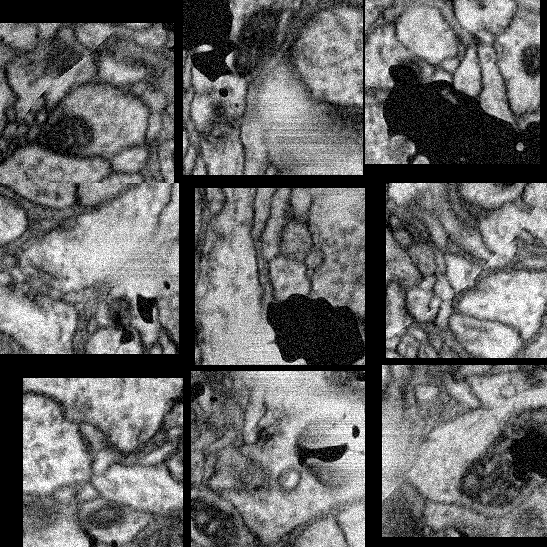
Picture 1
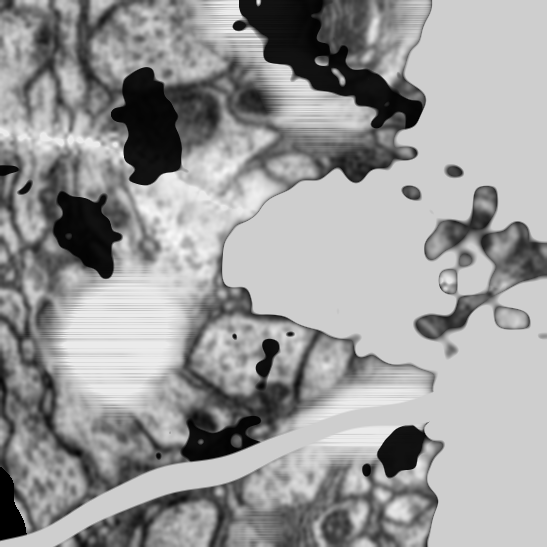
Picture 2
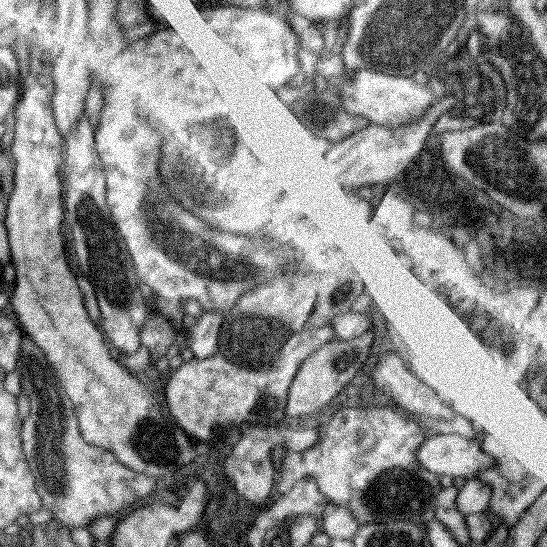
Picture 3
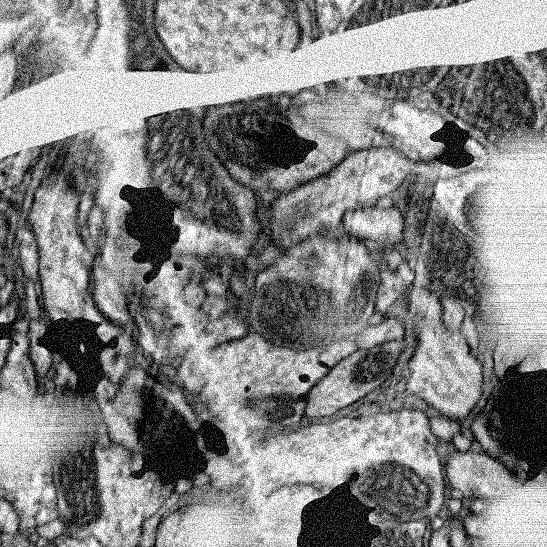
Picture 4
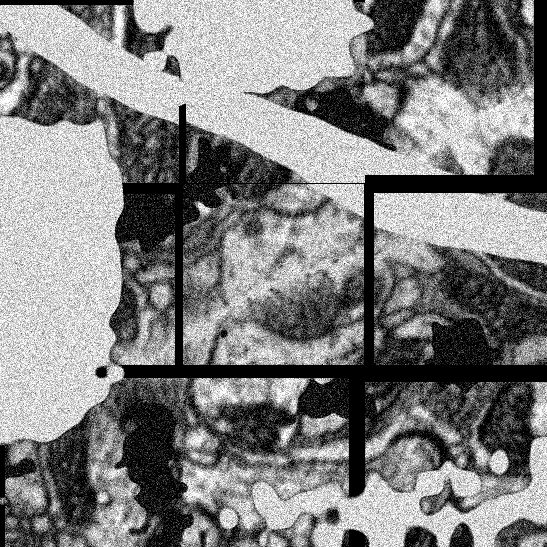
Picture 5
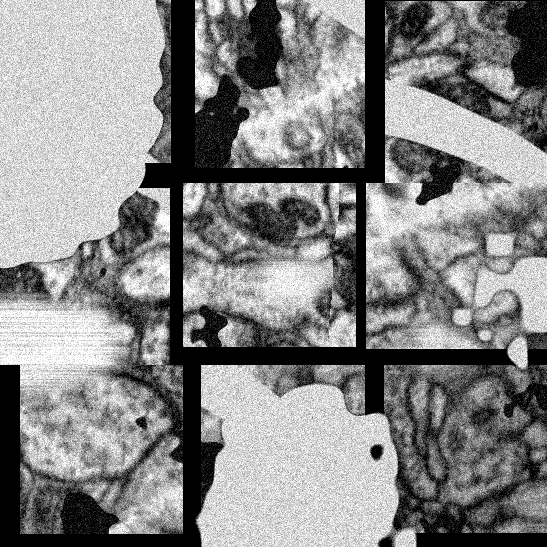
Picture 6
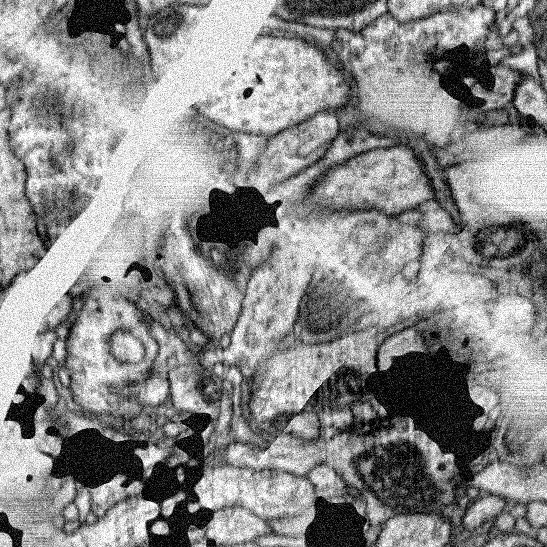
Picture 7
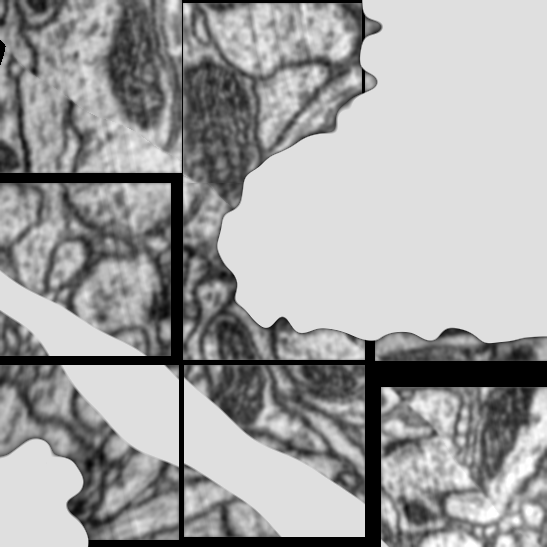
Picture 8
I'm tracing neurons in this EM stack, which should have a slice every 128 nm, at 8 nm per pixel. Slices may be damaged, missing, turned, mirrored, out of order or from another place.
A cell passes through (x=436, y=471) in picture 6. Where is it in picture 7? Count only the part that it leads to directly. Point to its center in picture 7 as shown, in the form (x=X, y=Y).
(x=83, y=501)

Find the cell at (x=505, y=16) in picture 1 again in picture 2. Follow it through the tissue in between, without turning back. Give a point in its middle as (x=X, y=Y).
(x=194, y=221)

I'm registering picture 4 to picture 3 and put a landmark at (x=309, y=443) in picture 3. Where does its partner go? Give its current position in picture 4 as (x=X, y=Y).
(x=312, y=439)

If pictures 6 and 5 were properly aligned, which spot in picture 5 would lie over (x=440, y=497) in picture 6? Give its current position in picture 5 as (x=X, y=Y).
(x=55, y=509)

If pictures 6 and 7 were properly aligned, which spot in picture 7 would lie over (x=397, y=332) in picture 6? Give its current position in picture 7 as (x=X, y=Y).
(x=372, y=235)

